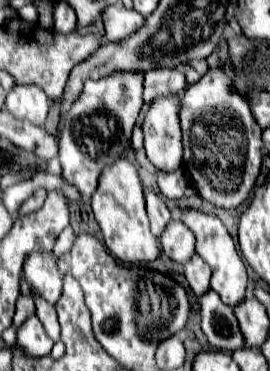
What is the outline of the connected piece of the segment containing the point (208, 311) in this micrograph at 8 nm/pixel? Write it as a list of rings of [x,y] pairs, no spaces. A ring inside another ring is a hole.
[[[208,291],[200,299],[200,315],[202,315],[202,331],[208,337],[212,349],[244,349],[244,335],[238,327],[238,319],[234,309],[222,299],[218,299],[216,291]]]

